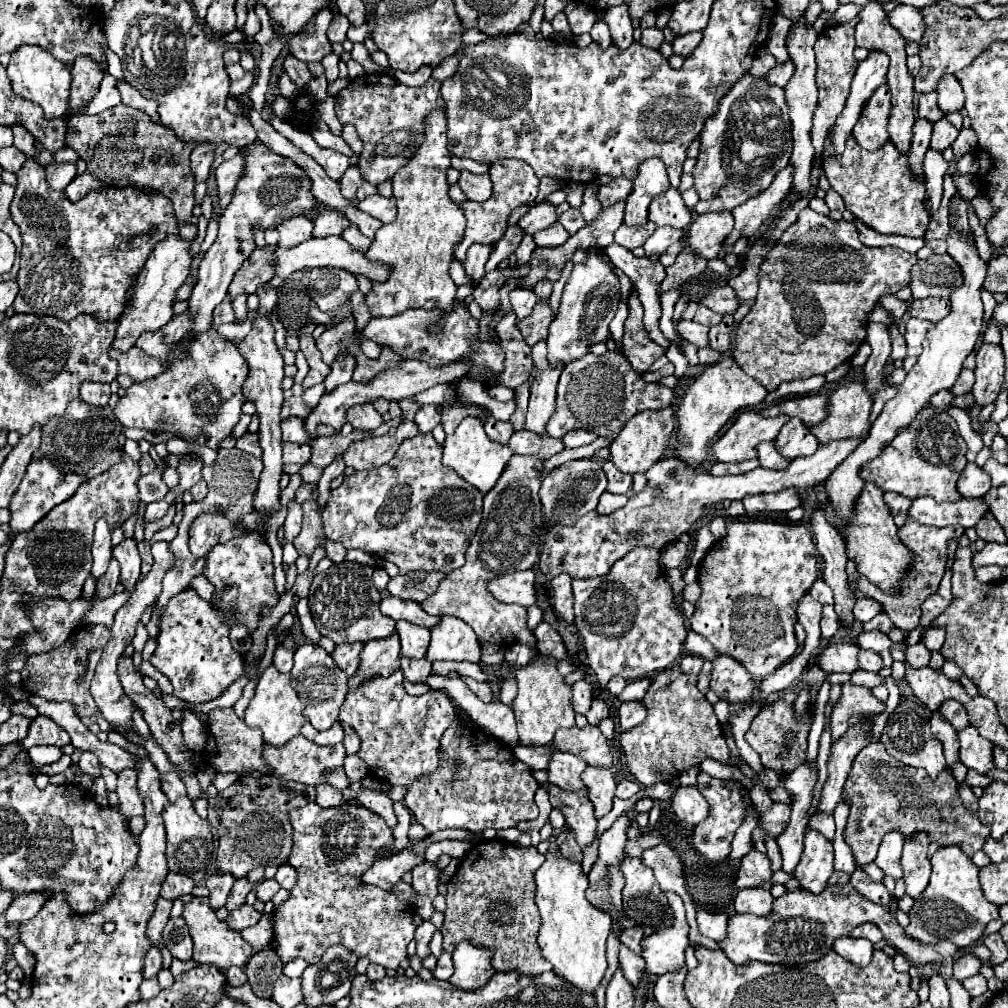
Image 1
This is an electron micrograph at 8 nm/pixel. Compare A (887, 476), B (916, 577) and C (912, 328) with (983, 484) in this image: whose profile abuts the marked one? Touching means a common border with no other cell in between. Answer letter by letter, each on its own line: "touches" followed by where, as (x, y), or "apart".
A: touches (957, 481)
B: apart
C: apart

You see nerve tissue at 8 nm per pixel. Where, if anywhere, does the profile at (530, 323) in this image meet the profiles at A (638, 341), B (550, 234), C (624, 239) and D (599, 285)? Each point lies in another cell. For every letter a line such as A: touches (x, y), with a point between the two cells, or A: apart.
A: apart
B: apart
C: apart
D: touches (549, 327)

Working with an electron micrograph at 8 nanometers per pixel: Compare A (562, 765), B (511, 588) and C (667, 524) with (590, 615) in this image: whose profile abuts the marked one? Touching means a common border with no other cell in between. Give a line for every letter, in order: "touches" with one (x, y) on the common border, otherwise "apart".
A: apart
B: apart
C: touches (616, 560)

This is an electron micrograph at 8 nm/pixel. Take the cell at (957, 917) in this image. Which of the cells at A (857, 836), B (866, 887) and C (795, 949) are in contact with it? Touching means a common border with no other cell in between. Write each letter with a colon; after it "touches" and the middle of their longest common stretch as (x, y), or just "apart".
A: touches (958, 847)
B: apart
C: touches (916, 940)

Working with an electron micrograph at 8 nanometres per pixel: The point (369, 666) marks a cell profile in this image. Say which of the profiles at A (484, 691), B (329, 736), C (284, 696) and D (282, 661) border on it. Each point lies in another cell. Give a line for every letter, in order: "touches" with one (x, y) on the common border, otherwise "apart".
A: apart
B: apart
C: apart
D: apart

